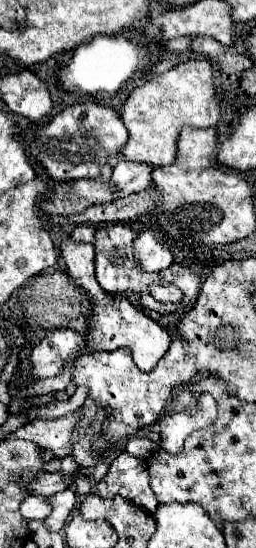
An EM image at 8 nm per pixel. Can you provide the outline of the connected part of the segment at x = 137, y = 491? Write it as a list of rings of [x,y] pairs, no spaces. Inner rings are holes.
[[[127,452],[113,460],[103,480],[95,482],[95,494],[101,498],[113,498],[119,494],[147,512],[155,512],[159,504],[155,494],[151,494],[147,466],[143,466],[141,458],[135,458]]]

